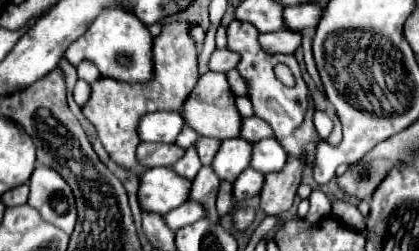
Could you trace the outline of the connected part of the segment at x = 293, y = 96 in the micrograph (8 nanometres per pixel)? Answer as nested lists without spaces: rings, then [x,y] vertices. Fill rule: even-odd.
[[[232,22],[226,30],[228,36],[228,44],[226,48],[240,54],[240,62],[236,66],[236,70],[240,72],[240,76],[246,80],[248,86],[248,98],[252,102],[254,108],[254,116],[266,120],[274,132],[274,138],[278,138],[278,142],[282,142],[282,146],[286,146],[286,152],[292,156],[308,156],[308,166],[312,166],[314,162],[314,150],[316,150],[316,142],[318,142],[318,132],[312,124],[312,114],[314,114],[314,102],[310,98],[310,92],[306,88],[306,82],[302,80],[298,62],[294,56],[284,56],[284,54],[276,54],[270,56],[266,52],[262,52],[262,48],[258,46],[258,30],[254,30],[254,26],[246,24],[246,22]],[[276,64],[286,64],[292,74],[296,84],[284,86],[276,74],[274,74],[274,66]]]

